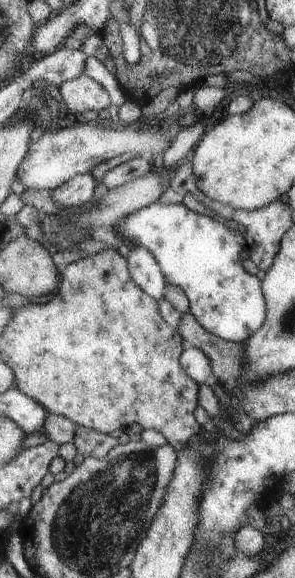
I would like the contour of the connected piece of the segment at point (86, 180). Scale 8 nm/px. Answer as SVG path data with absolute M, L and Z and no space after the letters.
M79 175L53 190L53 196L60 207L83 206L87 208L96 195L98 185L98 179L95 175Z

